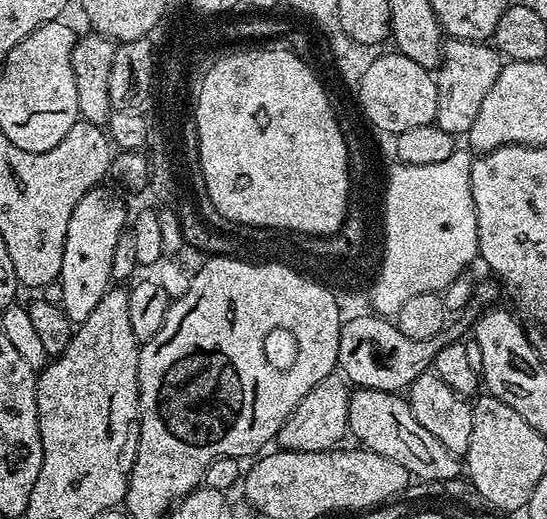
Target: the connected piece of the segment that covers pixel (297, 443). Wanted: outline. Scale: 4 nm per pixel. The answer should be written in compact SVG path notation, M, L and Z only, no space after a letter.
M334 371L319 379L319 383L299 399L299 407L287 415L287 423L277 432L276 444L279 443L281 449L300 453L338 448L349 433L350 392L351 385L340 372Z

